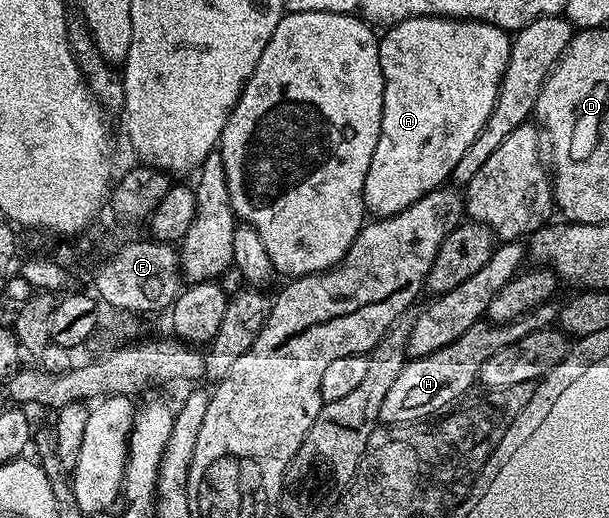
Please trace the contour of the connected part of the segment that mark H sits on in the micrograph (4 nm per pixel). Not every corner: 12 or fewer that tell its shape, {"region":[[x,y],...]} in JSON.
{"region":[[553,301],[514,322],[483,320],[452,344],[410,358],[379,423],[417,422],[453,407],[484,360],[553,327]]}

